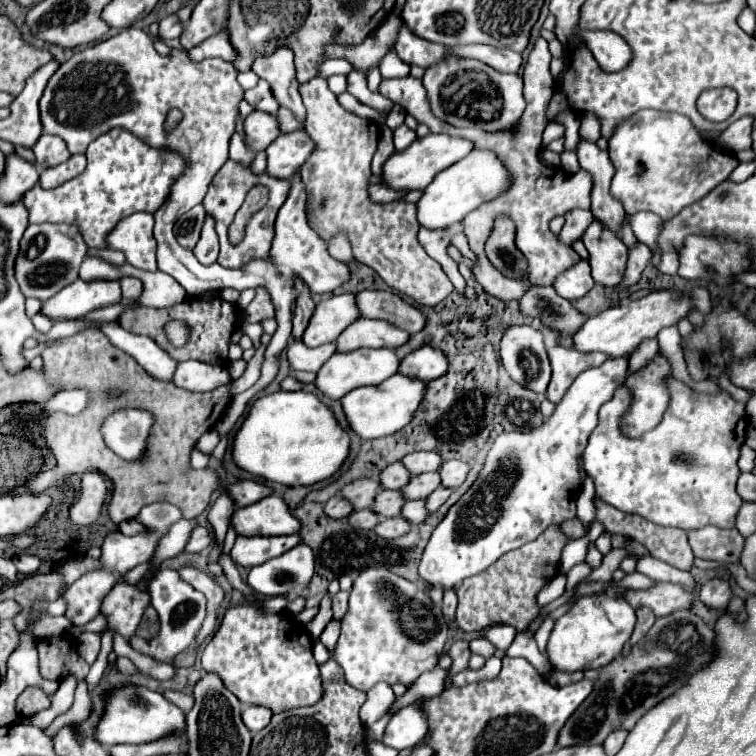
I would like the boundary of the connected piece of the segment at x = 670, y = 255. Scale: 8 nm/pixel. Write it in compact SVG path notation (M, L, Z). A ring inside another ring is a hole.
M663 252L657 270L663 274L677 274L677 268L679 268L679 254L677 252Z

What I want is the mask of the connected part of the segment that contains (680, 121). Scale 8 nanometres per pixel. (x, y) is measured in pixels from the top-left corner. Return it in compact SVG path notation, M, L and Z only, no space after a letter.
M639 110L637 116L631 116L617 126L617 134L609 140L609 156L611 160L619 160L619 186L613 186L611 192L623 202L627 214L635 214L641 210L649 210L659 214L663 220L671 220L683 206L697 202L699 198L707 196L719 182L727 180L733 168L739 164L733 156L715 150L707 140L699 136L699 132L691 126L689 118L683 118L673 112L659 112L659 110Z

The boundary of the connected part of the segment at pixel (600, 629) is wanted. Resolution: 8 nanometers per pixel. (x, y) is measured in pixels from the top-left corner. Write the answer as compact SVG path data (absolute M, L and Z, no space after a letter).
M595 594L579 598L567 614L563 614L551 632L547 644L547 656L557 670L575 672L585 668L603 668L621 654L625 642L631 638L637 616L625 598Z

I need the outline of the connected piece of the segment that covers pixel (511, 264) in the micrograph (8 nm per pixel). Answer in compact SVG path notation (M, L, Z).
M505 214L495 218L491 236L485 242L485 254L507 278L523 278L527 274L527 258L515 246L515 222Z

